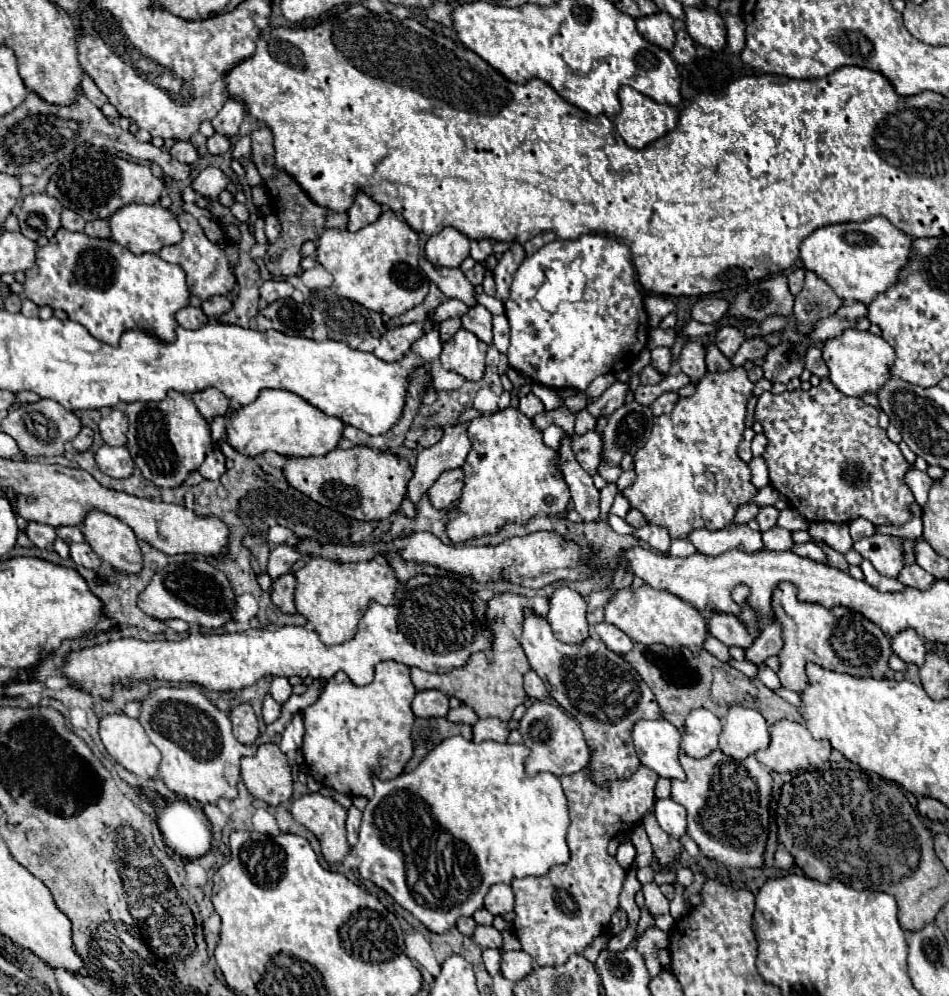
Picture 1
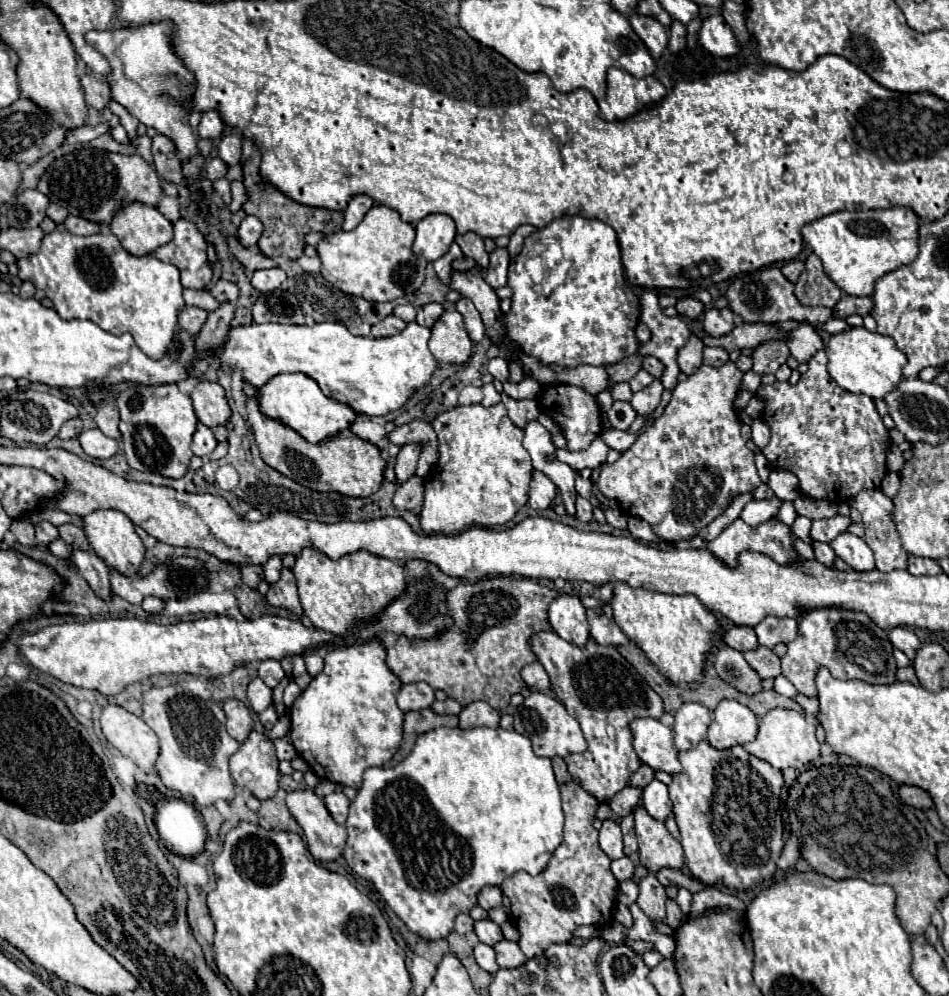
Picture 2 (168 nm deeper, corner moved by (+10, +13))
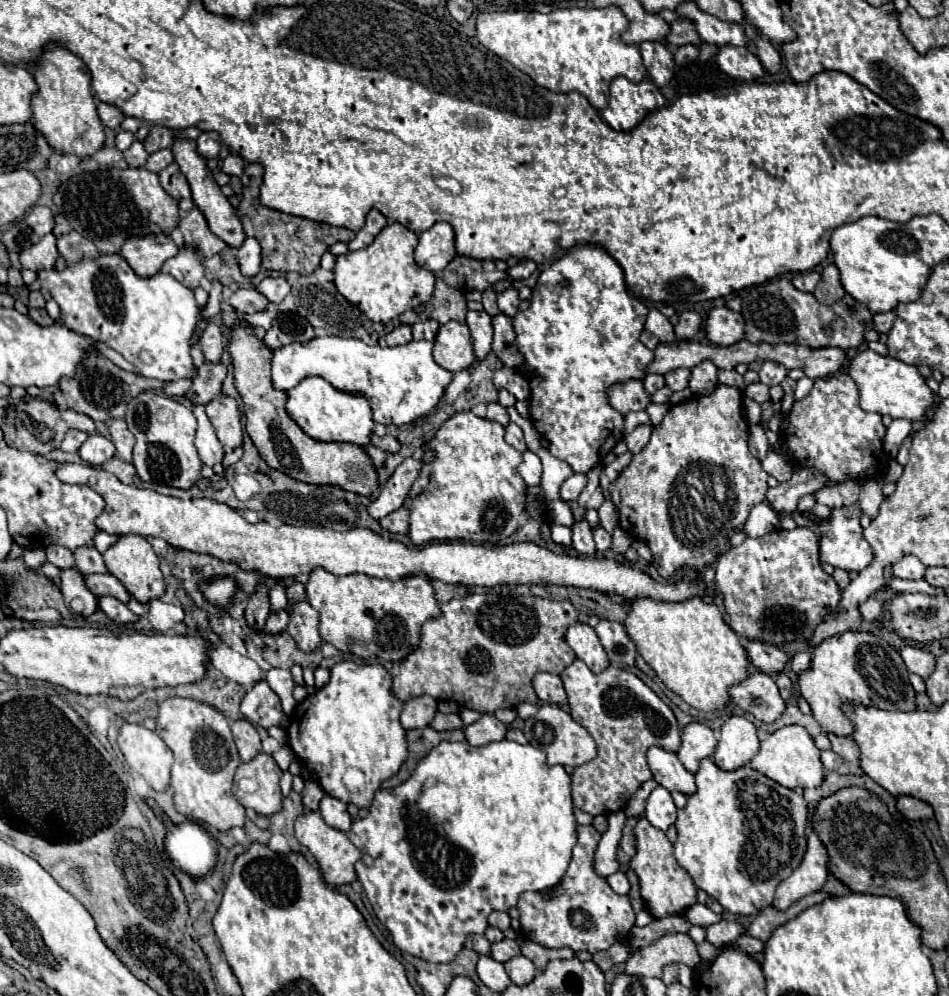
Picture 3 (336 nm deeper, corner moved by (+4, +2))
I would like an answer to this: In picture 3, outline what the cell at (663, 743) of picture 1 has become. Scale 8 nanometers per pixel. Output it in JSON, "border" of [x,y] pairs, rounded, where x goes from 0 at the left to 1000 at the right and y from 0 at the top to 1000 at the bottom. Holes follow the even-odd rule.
{"border":[[[686,750],[682,756],[682,766],[688,776],[688,782],[705,794],[715,794],[720,798],[732,796],[732,782],[711,756],[701,754],[697,750]]]}

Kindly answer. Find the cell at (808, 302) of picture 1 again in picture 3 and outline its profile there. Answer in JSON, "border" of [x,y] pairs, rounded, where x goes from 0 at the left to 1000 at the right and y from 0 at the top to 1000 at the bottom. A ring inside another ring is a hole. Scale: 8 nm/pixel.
{"border":[[[871,266],[869,270],[867,270],[867,280],[865,280],[865,284],[861,286],[861,290],[859,290],[859,294],[857,294],[865,304],[869,304],[869,306],[876,306],[876,304],[880,304],[880,302],[884,302],[888,296],[890,296],[890,290],[888,290],[888,286],[886,286],[886,280],[884,280],[884,270],[882,270],[882,266]]]}

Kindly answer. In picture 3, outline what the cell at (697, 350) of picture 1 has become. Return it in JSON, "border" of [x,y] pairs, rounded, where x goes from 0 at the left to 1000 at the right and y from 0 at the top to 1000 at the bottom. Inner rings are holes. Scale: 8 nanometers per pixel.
{"border":[[[741,362],[741,364],[737,364],[734,368],[728,370],[726,391],[732,397],[751,395],[753,389],[756,389],[756,377],[758,377],[758,370],[749,362]]]}

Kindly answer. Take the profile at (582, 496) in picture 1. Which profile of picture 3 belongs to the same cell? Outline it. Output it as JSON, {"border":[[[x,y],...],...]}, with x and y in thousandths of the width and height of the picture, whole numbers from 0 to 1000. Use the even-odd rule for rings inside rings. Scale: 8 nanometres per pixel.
{"border":[[[629,529],[629,531],[625,533],[625,537],[627,537],[629,553],[638,553],[638,551],[642,551],[642,549],[644,549],[644,537],[642,537],[635,529]]]}

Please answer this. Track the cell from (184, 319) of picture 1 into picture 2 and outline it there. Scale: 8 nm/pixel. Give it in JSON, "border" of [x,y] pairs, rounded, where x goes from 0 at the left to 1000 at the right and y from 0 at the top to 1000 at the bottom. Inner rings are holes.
{"border":[[[195,307],[191,313],[189,313],[189,329],[197,331],[199,335],[208,337],[214,323],[218,319],[218,311],[214,309],[208,309],[208,307]]]}

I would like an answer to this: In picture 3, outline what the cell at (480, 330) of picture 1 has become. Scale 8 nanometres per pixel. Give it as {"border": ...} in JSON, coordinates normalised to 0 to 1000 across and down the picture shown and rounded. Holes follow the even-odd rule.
{"border":[[[494,312],[492,314],[492,328],[496,332],[501,356],[507,362],[517,352],[517,342],[519,342],[517,318],[511,312]]]}

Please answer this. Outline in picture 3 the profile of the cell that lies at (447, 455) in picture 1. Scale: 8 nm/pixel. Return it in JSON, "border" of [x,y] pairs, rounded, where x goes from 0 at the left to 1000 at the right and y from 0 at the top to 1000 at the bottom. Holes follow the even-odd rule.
{"border":[[[429,459],[416,471],[416,475],[410,479],[408,487],[401,491],[397,501],[387,507],[387,515],[393,521],[404,521],[412,513],[420,511],[425,507],[425,501],[429,499],[435,483],[442,479],[442,473],[444,473],[444,463],[439,463],[435,459]]]}

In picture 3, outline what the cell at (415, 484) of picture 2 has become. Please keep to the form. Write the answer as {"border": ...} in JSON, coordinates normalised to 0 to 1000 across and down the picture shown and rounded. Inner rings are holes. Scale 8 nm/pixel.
{"border":[[[423,509],[423,511],[410,515],[408,519],[399,521],[399,527],[401,527],[401,531],[406,531],[410,535],[423,535],[423,537],[427,537],[429,531],[431,531],[431,515],[429,515],[429,511]]]}

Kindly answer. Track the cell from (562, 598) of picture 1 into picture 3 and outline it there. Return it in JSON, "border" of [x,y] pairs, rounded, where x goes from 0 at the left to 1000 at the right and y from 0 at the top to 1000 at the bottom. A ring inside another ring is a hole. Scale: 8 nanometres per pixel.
{"border":[[[619,626],[602,628],[597,634],[597,646],[625,676],[633,676],[635,672],[640,672],[640,668],[644,668],[627,632]]]}

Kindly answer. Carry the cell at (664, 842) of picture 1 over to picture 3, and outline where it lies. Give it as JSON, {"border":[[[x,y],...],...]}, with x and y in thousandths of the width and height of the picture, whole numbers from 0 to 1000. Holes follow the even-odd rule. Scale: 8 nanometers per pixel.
{"border":[[[675,820],[669,828],[669,860],[663,864],[663,870],[671,877],[675,889],[675,901],[682,909],[682,915],[690,921],[707,921],[720,919],[724,911],[734,907],[734,893],[730,889],[728,879],[715,870],[709,860],[709,848],[697,832],[690,832],[680,820]]]}

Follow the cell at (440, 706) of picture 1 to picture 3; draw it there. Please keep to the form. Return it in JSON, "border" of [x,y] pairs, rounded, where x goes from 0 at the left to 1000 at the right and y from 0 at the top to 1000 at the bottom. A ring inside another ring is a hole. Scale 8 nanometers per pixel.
{"border":[[[437,700],[425,708],[423,728],[425,732],[444,732],[450,730],[460,716],[460,704],[456,700]]]}

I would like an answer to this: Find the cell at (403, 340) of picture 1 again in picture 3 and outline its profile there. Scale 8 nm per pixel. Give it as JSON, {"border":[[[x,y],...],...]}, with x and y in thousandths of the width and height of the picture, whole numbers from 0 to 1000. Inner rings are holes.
{"border":[[[420,326],[412,334],[408,334],[406,338],[401,338],[401,342],[398,342],[398,344],[401,347],[416,348],[416,346],[431,344],[433,340],[435,340],[433,338],[433,328],[431,326]]]}

